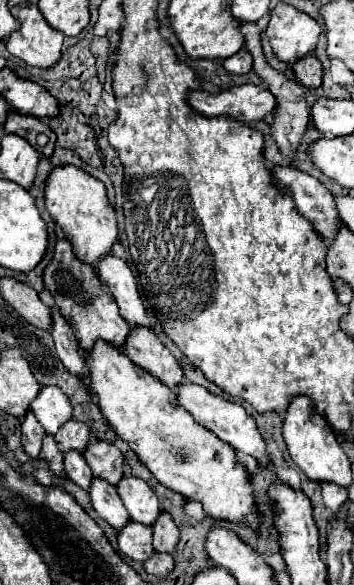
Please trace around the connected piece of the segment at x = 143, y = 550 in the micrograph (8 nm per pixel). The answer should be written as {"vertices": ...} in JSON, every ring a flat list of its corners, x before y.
{"vertices":[[133,521,127,527,123,527,117,535,119,541,119,551,133,561,145,563,153,555,153,545,151,545,151,527,141,527,141,523]]}

